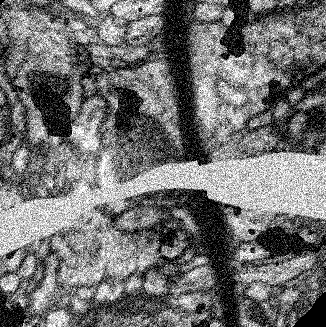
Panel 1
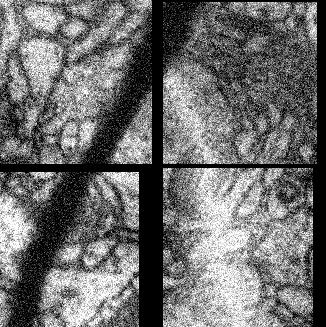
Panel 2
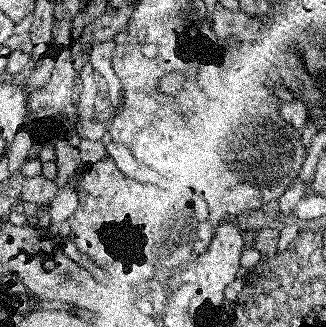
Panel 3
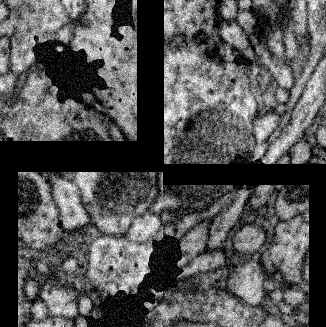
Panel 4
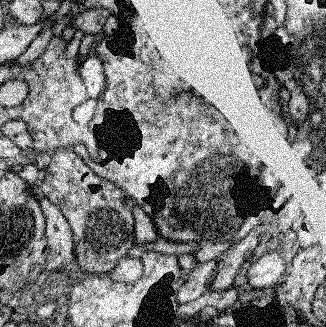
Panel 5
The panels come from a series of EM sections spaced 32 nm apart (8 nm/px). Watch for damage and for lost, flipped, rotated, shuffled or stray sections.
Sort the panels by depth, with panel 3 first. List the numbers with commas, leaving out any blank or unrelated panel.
3, 2, 1, 4, 5

